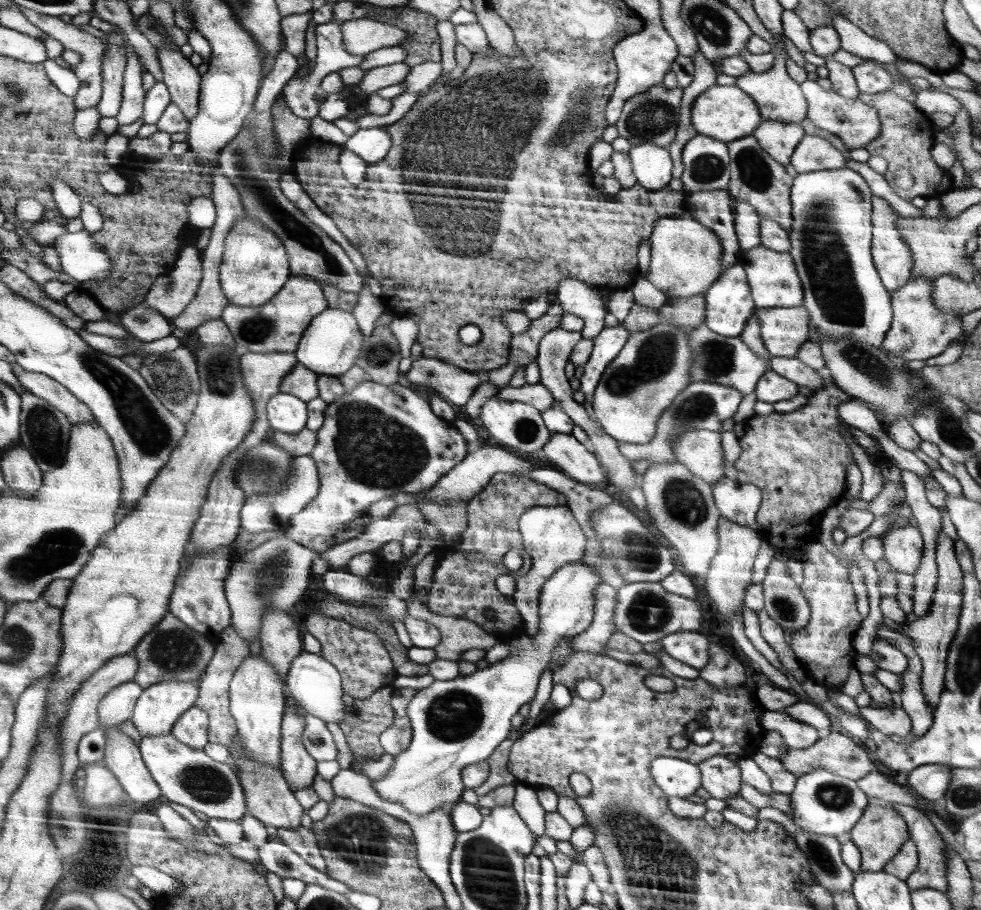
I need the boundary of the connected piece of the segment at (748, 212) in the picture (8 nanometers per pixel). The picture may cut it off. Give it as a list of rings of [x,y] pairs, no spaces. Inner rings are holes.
[[[739,201],[736,202],[734,211],[735,231],[741,248],[740,252],[760,246],[760,215],[755,211],[755,208],[751,204]]]

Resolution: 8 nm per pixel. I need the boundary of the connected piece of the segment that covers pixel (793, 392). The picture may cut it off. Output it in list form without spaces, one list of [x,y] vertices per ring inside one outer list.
[[[768,370],[756,384],[754,393],[757,400],[774,404],[798,395],[799,385],[772,370]]]

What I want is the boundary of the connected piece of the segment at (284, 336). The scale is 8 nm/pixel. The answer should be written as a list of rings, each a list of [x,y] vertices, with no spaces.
[[[292,275],[287,285],[267,304],[260,307],[240,307],[229,304],[224,308],[221,320],[226,324],[235,343],[235,352],[240,358],[248,353],[286,352],[296,353],[304,331],[310,327],[316,316],[327,311],[322,288],[310,278]]]

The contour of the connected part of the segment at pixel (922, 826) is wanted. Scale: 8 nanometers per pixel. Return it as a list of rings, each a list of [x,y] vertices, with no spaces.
[[[889,804],[900,816],[903,816],[910,830],[910,839],[918,846],[919,866],[906,880],[912,890],[918,888],[935,888],[947,892],[949,888],[944,842],[930,820],[912,806]]]

